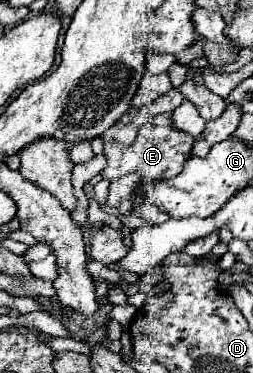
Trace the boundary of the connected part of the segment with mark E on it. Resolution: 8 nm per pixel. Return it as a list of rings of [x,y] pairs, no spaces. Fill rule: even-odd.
[[[161,113],[155,115],[145,127],[139,129],[137,139],[131,145],[119,143],[115,139],[105,141],[105,157],[107,157],[107,167],[101,171],[101,179],[109,179],[115,181],[123,175],[129,173],[139,173],[141,179],[137,183],[137,189],[133,191],[133,205],[145,205],[143,199],[143,191],[141,185],[143,183],[155,183],[155,181],[163,181],[163,179],[171,179],[177,173],[181,173],[183,163],[191,157],[191,149],[193,149],[193,137],[187,131],[181,131],[173,125],[173,113]]]

